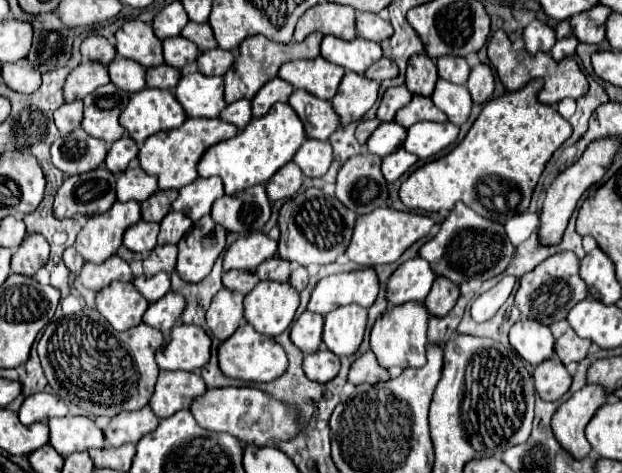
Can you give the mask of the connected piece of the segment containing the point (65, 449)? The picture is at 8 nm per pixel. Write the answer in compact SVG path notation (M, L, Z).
M66 415L58 419L50 419L50 445L62 455L70 455L74 451L88 451L90 447L104 447L104 435L94 425L90 417Z

